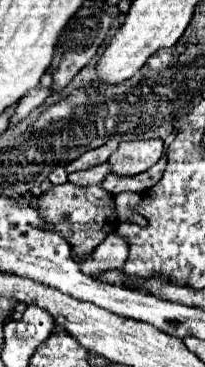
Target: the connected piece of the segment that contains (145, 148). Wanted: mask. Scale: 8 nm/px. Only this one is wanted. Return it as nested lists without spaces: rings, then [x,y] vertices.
[[[149,139],[149,141],[131,141],[119,143],[117,151],[109,157],[111,171],[117,175],[137,175],[149,167],[153,167],[163,155],[163,141]]]

